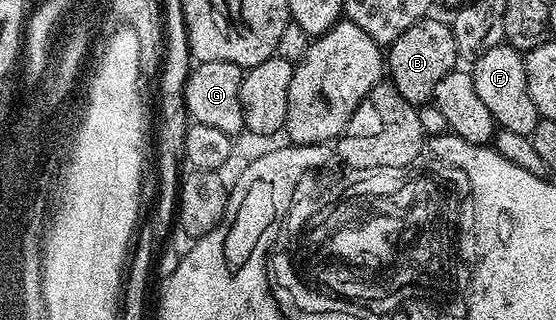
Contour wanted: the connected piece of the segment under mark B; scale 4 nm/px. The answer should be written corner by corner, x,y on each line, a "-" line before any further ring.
424,18
409,26
409,30
394,40
385,52
389,83
397,90
397,94
401,94
401,98
405,98
405,102
416,106
434,101
437,84
441,78
445,78
445,74
456,71
461,60
452,25
447,20
431,19

